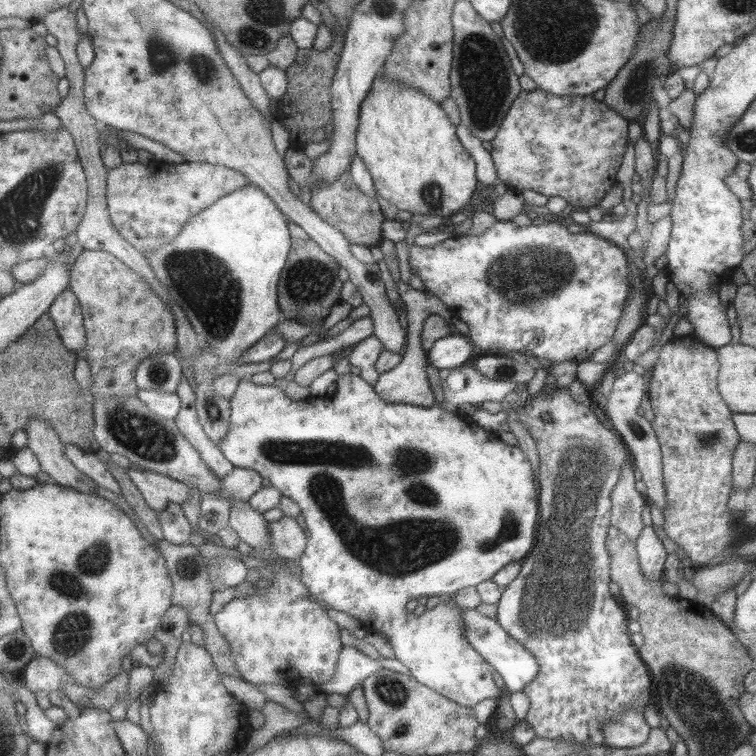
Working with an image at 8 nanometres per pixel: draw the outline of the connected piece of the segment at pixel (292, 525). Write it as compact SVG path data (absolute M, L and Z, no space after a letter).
M282 515L282 518L269 522L268 528L271 550L276 557L296 560L303 555L307 545L306 532L294 517Z

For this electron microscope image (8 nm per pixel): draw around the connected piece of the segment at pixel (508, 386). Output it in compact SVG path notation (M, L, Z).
M477 368L440 369L444 400L460 408L464 404L480 407L486 401L504 402L511 392L520 391L521 385L486 377Z

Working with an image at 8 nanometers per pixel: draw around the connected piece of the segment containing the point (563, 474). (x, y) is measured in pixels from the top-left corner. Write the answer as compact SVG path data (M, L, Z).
M544 389L518 409L518 418L534 438L539 452L540 526L533 549L521 561L521 571L501 594L495 618L538 663L534 680L522 689L530 700L530 708L523 720L535 730L535 736L569 740L583 746L604 745L605 724L635 704L649 704L653 680L638 648L631 642L628 608L619 597L610 593L608 587L611 582L611 556L607 547L611 492L624 464L632 461L632 454L616 431L602 425L590 404L576 403L568 389Z

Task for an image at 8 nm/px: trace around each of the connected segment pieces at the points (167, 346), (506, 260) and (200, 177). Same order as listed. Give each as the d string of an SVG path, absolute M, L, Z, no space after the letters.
M84 249L71 267L68 288L77 296L83 312L87 332L86 361L92 372L90 392L95 398L106 396L137 396L136 368L144 357L156 353L174 352L177 336L173 314L169 306L158 298L144 279L130 270L126 264L113 254L104 251Z
M497 220L490 228L480 235L456 235L454 238L447 238L443 242L431 247L412 245L409 248L409 265L411 274L418 274L426 290L437 296L444 304L449 306L452 316L463 320L469 326L469 339L476 348L480 350L498 350L502 352L522 352L528 356L535 356L536 359L546 359L553 362L565 362L572 360L579 364L592 358L592 354L604 344L608 344L618 326L619 318L622 316L623 306L631 289L629 283L629 270L627 269L627 255L622 247L614 244L607 238L598 236L588 230L580 233L572 233L568 227L560 225L556 220L550 224L518 226L509 220Z
M153 158L149 164L123 162L118 168L107 169L105 199L112 224L120 236L146 256L174 240L193 216L248 183L243 174L219 165L173 164Z

